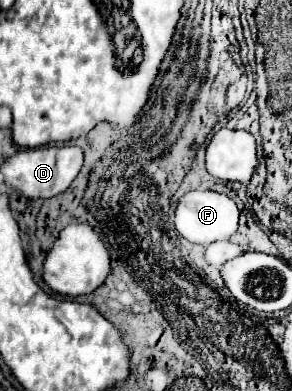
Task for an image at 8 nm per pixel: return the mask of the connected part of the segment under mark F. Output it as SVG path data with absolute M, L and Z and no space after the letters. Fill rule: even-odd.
M189 191L179 199L179 205L175 209L175 229L181 237L185 237L191 243L213 243L219 239L229 239L235 235L239 227L239 209L233 199L229 199L225 193L217 191Z

